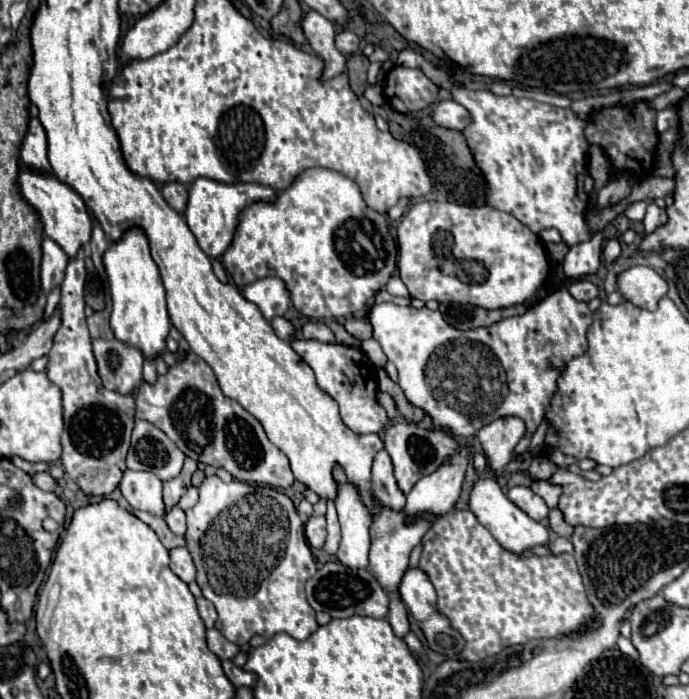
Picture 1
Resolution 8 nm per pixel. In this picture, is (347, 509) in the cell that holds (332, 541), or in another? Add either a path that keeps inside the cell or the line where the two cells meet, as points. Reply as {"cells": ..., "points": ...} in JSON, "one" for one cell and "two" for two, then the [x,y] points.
{"cells":"two","points":[[334,501],[341,526],[341,542],[338,551],[335,555]]}

